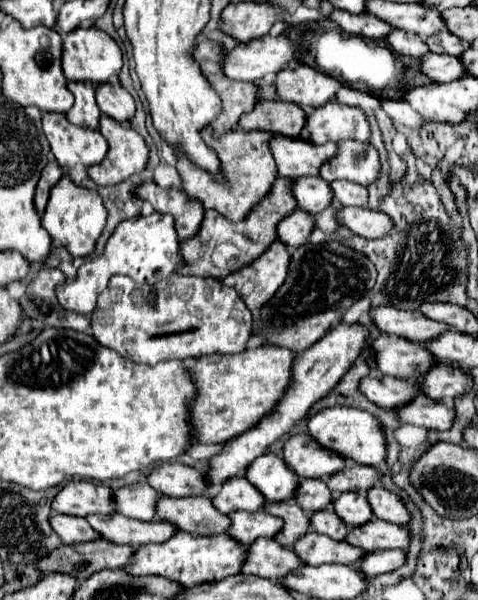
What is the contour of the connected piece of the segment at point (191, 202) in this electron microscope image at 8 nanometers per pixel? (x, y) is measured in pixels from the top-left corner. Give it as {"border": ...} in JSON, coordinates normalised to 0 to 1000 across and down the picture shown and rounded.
{"border":[[[324,305],[299,308],[291,315],[291,325],[320,342],[333,355],[354,355],[366,362],[366,378],[374,388],[374,398],[400,398],[416,388],[416,375],[425,372],[425,342],[408,332],[400,332],[391,322],[370,315],[341,315]]]}

